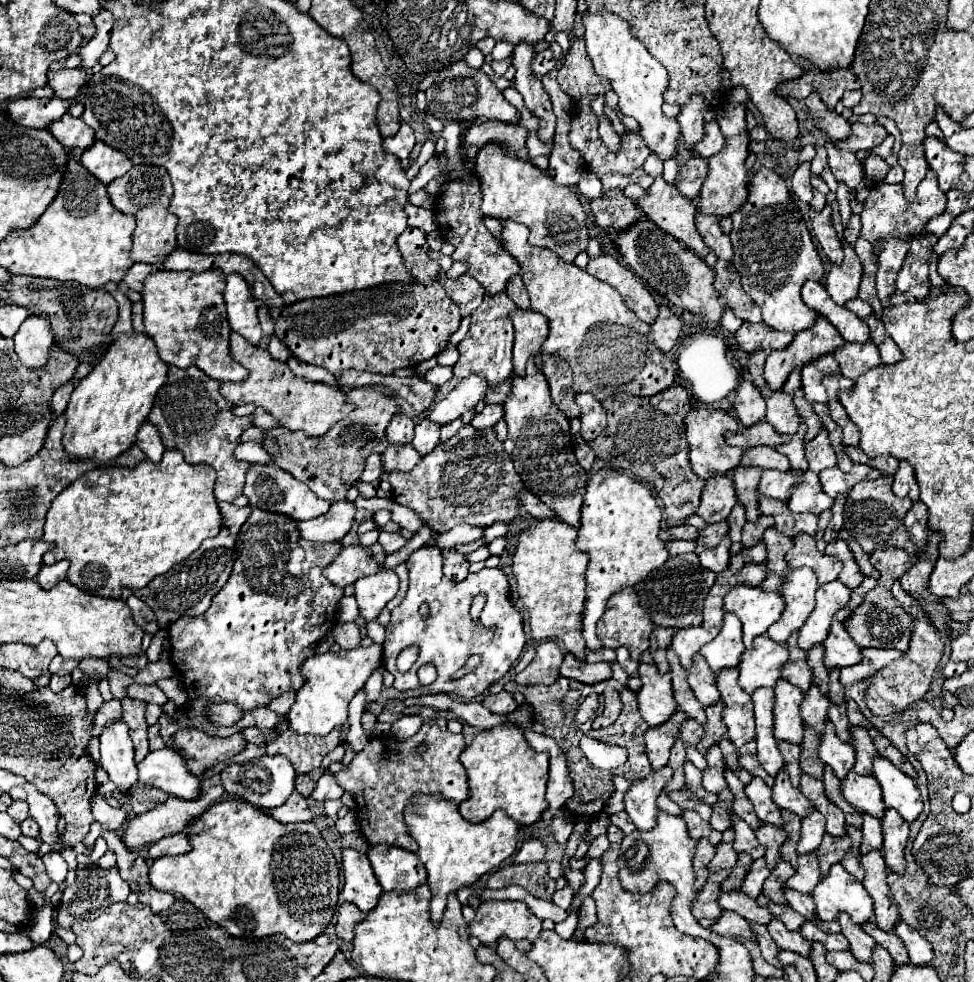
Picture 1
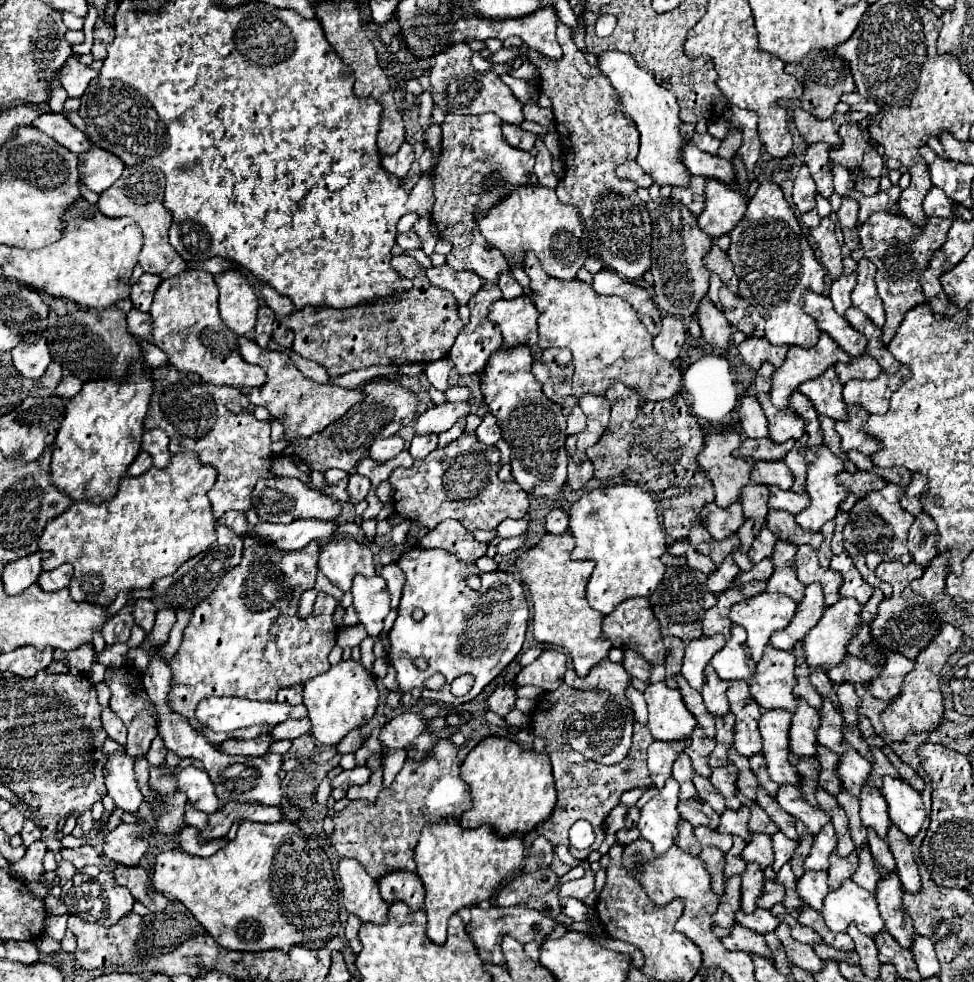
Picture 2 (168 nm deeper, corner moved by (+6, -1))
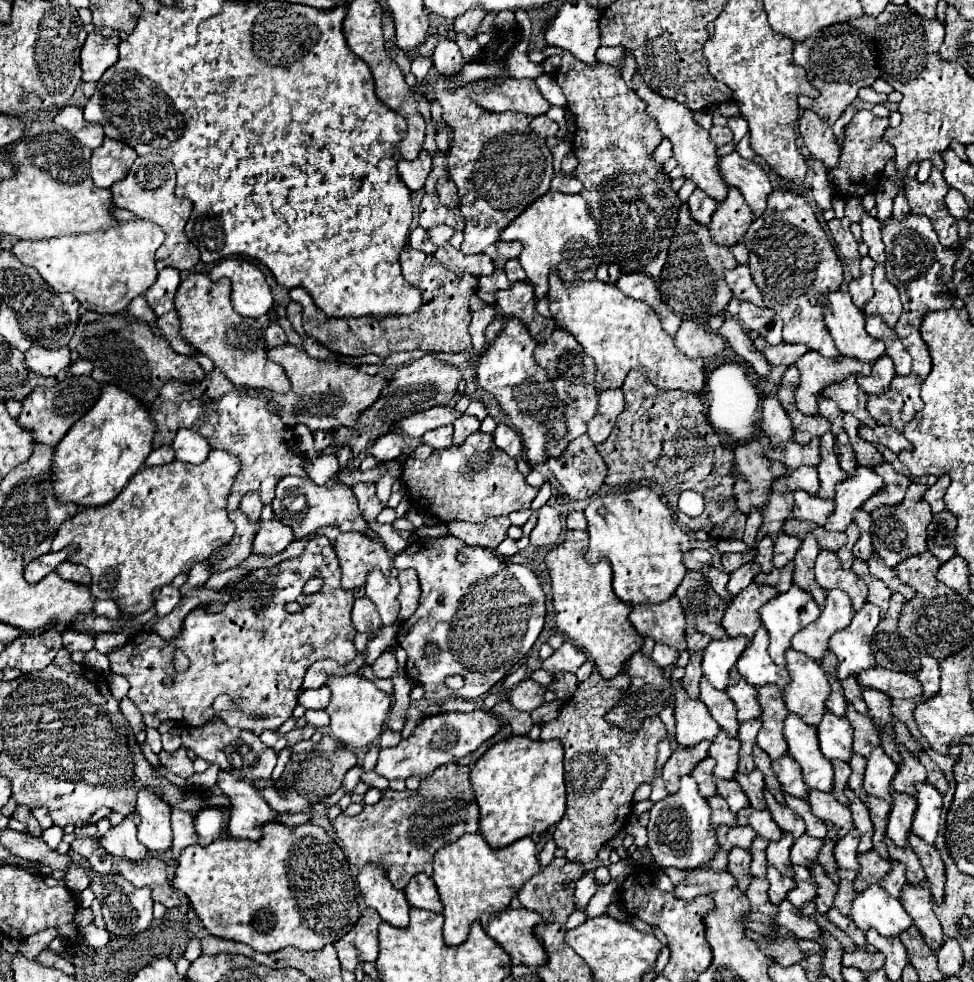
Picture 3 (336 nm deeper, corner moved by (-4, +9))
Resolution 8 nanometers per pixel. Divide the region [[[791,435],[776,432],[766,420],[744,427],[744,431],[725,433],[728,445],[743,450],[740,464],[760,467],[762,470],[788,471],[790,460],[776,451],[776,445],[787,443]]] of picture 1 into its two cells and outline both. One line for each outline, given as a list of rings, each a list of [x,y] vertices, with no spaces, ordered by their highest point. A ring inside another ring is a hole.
[[[766,420],[744,427],[744,431],[725,433],[726,443],[739,450],[748,450],[758,445],[775,448],[776,445],[787,443],[790,438],[791,435],[776,432]]]
[[[758,445],[751,449],[743,450],[740,458],[743,466],[760,467],[762,470],[788,471],[791,469],[790,460],[776,451],[774,447]]]

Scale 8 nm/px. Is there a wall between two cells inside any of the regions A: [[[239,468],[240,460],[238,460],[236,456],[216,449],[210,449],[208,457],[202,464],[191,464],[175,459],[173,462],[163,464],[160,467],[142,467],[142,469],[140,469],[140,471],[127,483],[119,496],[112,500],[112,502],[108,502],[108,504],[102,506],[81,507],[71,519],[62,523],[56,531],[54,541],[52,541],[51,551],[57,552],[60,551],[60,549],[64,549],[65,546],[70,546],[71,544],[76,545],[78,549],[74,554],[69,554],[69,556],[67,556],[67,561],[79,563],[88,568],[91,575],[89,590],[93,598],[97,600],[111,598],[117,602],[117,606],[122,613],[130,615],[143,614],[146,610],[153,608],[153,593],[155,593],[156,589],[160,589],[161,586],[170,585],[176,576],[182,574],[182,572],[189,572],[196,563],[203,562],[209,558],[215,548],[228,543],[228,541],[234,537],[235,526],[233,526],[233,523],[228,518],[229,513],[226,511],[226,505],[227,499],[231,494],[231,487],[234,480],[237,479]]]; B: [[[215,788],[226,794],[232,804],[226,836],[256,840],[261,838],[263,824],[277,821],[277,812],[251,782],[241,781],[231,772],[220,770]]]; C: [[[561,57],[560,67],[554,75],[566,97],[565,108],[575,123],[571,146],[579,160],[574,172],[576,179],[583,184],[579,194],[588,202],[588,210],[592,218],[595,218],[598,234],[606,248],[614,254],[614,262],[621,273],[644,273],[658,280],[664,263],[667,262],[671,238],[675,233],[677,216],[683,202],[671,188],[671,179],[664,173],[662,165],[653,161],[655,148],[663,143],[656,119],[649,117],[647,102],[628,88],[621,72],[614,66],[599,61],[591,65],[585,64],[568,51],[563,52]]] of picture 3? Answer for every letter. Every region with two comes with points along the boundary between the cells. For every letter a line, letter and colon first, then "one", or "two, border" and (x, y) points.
A: one
B: one
C: one

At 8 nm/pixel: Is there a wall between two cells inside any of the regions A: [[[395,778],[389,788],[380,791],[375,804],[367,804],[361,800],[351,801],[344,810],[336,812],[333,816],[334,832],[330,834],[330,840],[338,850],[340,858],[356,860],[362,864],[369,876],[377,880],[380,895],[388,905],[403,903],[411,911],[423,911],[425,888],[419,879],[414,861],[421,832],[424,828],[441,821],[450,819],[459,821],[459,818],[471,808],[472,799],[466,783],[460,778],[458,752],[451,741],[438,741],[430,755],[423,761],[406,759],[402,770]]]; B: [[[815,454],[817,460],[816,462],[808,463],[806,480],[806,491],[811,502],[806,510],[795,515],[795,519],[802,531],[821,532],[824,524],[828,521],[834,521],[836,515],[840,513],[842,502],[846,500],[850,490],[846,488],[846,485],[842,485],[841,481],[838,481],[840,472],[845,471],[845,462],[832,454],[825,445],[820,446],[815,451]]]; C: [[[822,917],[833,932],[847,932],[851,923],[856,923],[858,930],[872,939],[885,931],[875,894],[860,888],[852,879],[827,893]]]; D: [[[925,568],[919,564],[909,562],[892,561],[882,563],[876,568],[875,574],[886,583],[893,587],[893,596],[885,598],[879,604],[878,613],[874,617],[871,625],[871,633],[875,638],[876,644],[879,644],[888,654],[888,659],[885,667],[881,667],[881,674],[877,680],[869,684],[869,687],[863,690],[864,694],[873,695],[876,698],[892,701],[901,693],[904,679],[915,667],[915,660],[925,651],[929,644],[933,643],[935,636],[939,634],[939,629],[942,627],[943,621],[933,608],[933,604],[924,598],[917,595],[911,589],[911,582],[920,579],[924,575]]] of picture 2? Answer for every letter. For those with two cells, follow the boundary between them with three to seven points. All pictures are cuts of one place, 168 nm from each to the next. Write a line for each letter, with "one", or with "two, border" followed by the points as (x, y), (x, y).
A: two, border (416, 873), (405, 870), (391, 871), (377, 881)
B: one
C: one
D: two, border (889, 652), (898, 651), (914, 661)

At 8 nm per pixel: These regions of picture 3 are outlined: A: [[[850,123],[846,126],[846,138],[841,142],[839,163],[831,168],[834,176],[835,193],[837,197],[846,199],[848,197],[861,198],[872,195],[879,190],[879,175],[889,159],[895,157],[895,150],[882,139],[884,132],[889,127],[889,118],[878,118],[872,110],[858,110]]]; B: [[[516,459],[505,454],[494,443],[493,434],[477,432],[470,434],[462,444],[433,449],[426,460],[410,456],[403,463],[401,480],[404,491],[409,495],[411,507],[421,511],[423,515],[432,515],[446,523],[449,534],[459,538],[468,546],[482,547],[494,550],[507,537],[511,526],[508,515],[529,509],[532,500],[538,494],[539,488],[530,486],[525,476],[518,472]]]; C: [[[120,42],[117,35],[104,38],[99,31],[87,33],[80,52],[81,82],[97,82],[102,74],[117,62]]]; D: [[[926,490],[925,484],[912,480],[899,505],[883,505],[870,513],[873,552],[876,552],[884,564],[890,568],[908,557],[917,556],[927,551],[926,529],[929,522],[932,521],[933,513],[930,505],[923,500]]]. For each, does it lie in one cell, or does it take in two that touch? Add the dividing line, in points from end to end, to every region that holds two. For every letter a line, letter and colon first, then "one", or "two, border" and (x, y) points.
A: one
B: two, border (506, 517), (489, 517), (483, 522), (451, 519), (446, 523)
C: one
D: one

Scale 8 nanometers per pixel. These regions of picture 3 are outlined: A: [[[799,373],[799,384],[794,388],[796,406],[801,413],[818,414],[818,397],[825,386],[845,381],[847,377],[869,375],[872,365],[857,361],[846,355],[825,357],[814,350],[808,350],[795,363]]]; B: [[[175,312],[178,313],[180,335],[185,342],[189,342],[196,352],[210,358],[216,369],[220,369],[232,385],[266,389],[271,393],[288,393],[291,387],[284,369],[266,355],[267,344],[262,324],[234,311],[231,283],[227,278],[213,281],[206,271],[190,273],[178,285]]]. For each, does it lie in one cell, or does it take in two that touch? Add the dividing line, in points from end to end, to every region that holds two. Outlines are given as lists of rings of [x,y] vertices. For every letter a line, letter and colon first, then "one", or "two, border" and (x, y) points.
A: one
B: one

